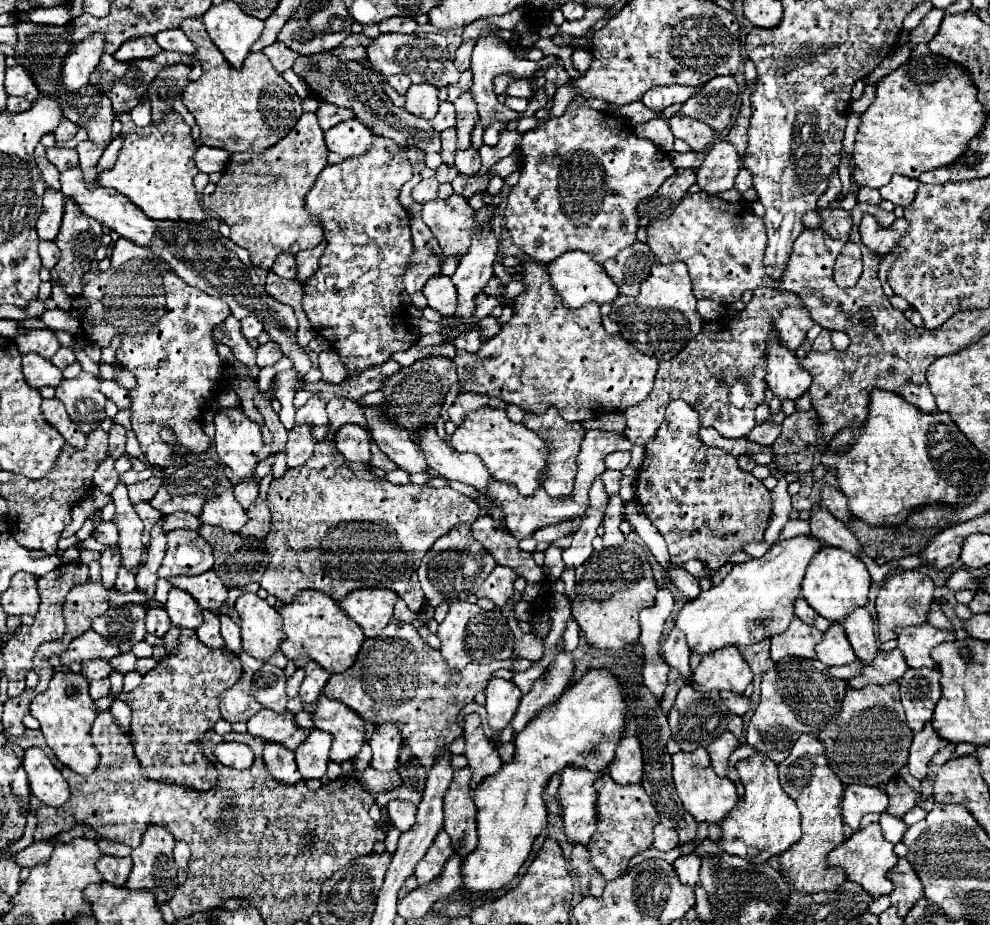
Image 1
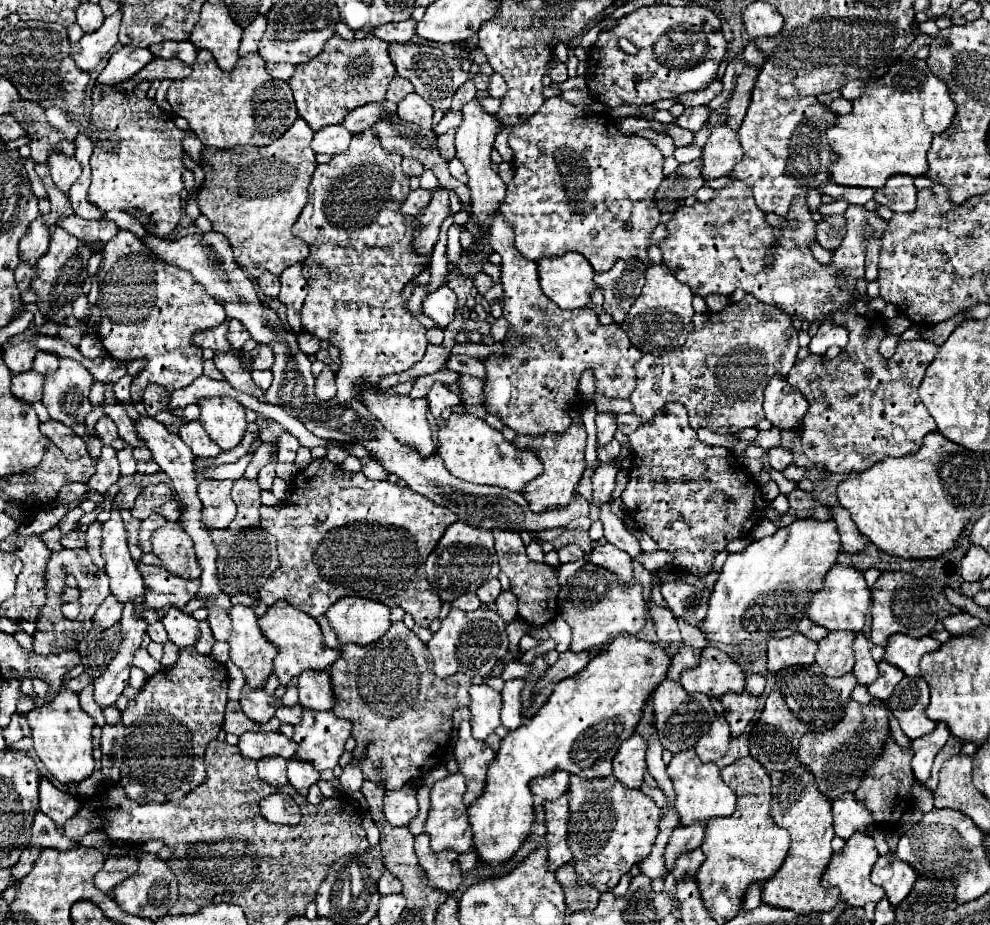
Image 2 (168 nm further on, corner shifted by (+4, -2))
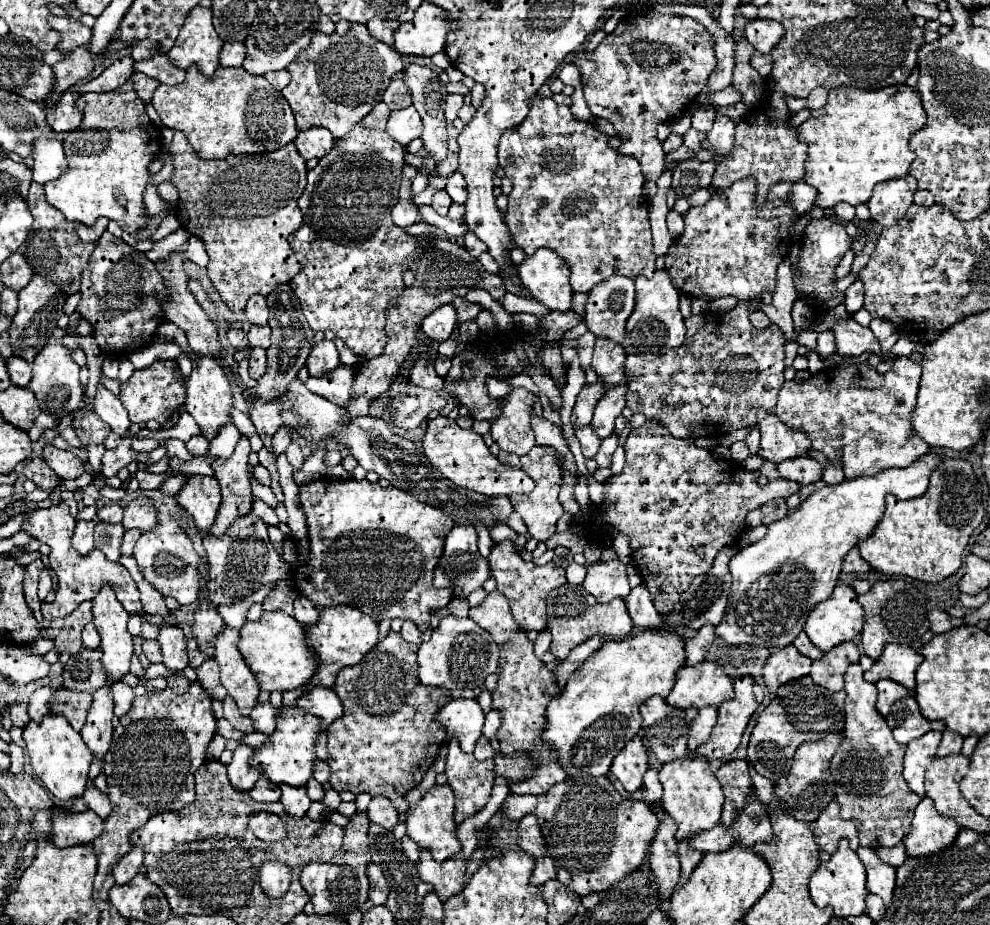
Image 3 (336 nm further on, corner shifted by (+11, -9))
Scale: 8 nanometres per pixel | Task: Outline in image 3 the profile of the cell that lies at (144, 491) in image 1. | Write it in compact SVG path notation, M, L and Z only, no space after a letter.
M109 503L97 511L97 517L99 521L105 521L105 523L121 523L123 509L117 503Z

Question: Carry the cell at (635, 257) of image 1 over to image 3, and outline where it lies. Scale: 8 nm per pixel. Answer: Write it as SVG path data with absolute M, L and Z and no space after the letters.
M613 277L591 289L585 305L585 323L595 337L623 343L625 323L633 313L635 287L633 279Z

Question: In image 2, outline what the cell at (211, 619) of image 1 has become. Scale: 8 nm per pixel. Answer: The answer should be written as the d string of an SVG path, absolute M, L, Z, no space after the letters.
M202 620L202 622L200 622L200 638L198 638L198 642L196 642L196 650L200 650L202 654L210 654L214 642L216 642L216 640L214 640L210 628L208 628L208 622Z

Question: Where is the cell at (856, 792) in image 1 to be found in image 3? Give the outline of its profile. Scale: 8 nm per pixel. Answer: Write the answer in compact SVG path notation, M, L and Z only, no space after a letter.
M831 801L819 815L817 821L813 821L811 825L815 843L821 851L827 853L835 853L837 851L837 843L841 839L849 839L849 847L853 851L857 851L859 847L859 837L857 837L857 829L853 823L841 819L839 815L839 803Z

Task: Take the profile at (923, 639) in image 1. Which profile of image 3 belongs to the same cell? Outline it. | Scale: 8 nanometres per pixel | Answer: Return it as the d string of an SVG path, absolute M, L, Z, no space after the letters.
M887 643L881 657L873 663L869 671L865 671L865 679L869 683L891 679L907 689L915 689L915 667L919 667L919 663L921 655L913 647Z

